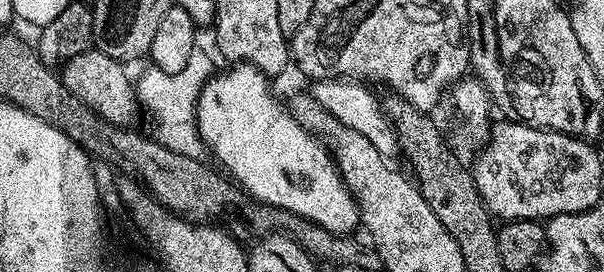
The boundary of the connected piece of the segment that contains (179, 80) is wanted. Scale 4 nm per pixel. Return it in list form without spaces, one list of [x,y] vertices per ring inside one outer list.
[[[197,47],[193,55],[189,55],[185,67],[181,71],[161,71],[154,67],[140,75],[139,81],[134,82],[135,95],[140,106],[147,108],[149,116],[155,120],[153,136],[160,141],[169,151],[177,151],[181,155],[189,155],[193,159],[203,161],[205,157],[205,146],[199,137],[199,130],[195,124],[195,104],[199,101],[199,92],[204,83],[216,72],[217,66],[211,62],[209,54],[203,47]]]

